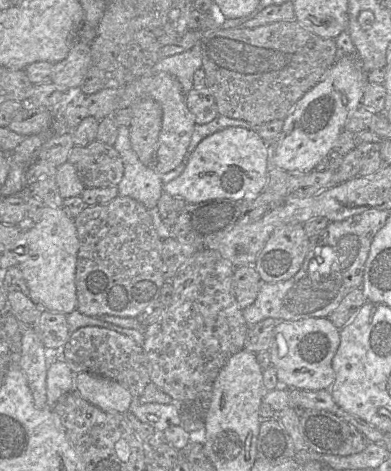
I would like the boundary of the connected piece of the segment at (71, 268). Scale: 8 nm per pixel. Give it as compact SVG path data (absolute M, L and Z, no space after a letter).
M45 206L41 219L25 226L18 240L18 246L25 246L25 253L22 248L17 248L17 253L23 254L23 262L18 267L23 273L30 295L48 311L68 315L77 309L75 275L80 244L75 220L62 207Z

